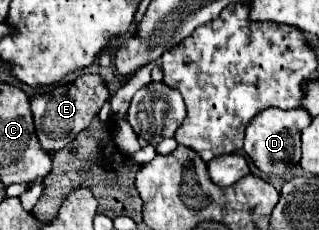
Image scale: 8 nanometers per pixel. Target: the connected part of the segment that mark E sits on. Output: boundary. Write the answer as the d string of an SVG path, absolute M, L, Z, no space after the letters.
M90 74L90 76L78 76L70 84L60 84L48 92L34 94L32 96L32 114L34 114L34 124L36 124L36 136L46 152L56 152L70 144L78 132L88 128L92 116L96 116L102 108L102 104L108 98L108 88L106 82L102 80L100 74Z

